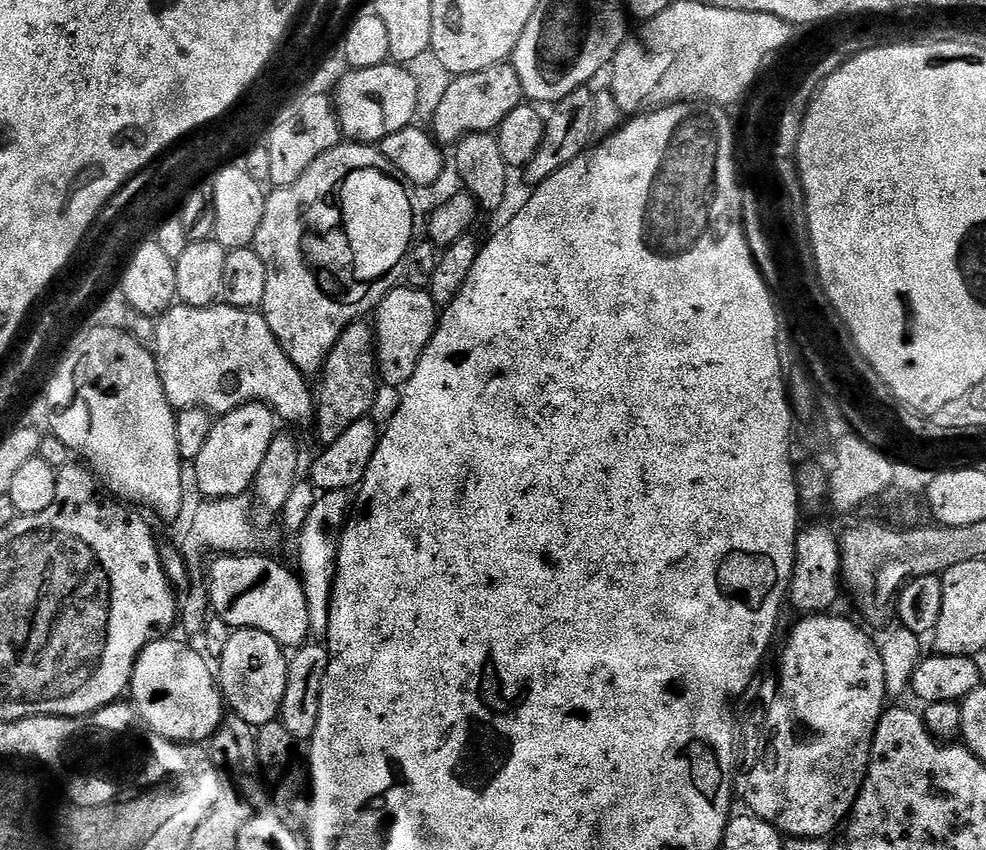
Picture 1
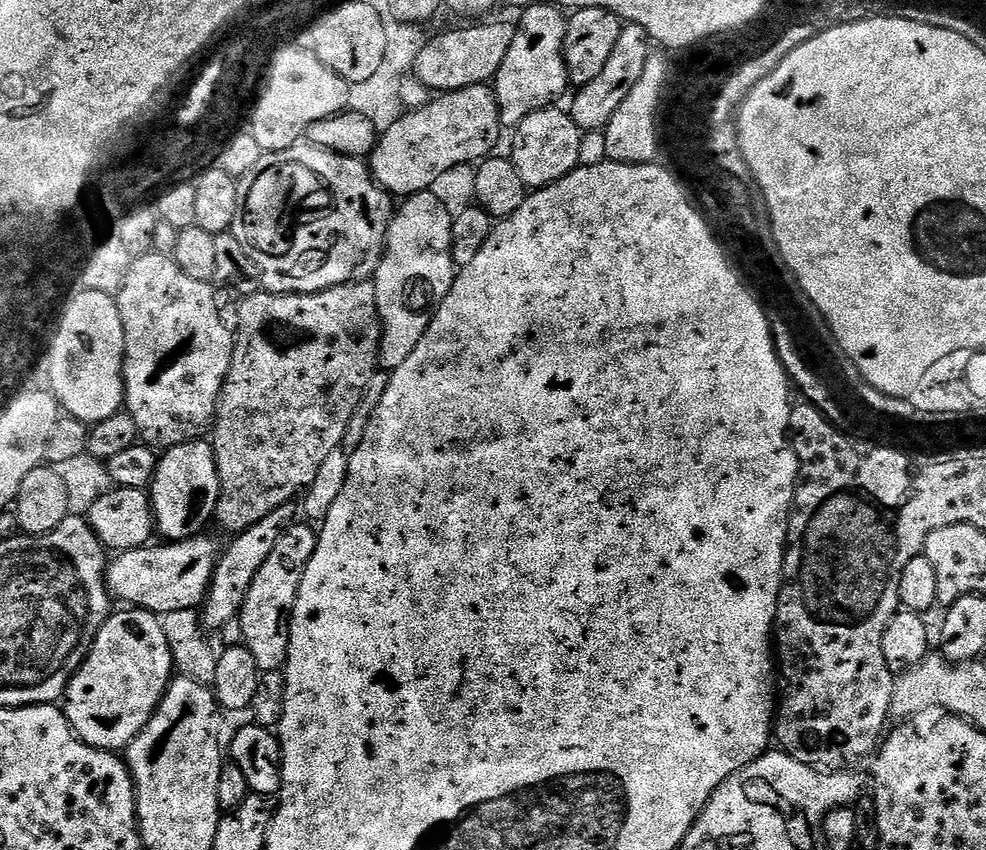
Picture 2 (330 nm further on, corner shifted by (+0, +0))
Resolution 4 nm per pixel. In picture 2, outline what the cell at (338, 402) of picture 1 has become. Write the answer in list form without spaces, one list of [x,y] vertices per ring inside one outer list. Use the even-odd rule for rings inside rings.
[[[355,280],[353,284],[342,284],[340,286],[334,286],[333,288],[327,288],[321,292],[265,292],[263,290],[258,291],[252,295],[245,295],[240,301],[240,329],[237,327],[234,332],[234,339],[236,342],[236,349],[232,355],[232,365],[228,371],[228,377],[224,383],[224,394],[220,398],[220,407],[218,409],[218,415],[214,421],[214,429],[216,433],[210,436],[210,443],[213,448],[216,449],[216,465],[220,470],[220,500],[216,503],[216,515],[214,517],[215,523],[220,523],[226,531],[232,532],[231,534],[239,534],[244,532],[250,526],[254,526],[258,522],[262,522],[262,518],[266,518],[266,514],[270,514],[274,510],[278,510],[278,506],[295,501],[296,495],[303,493],[314,482],[314,478],[318,478],[318,470],[322,466],[322,462],[326,462],[326,458],[330,458],[330,454],[334,454],[343,445],[344,435],[346,430],[350,426],[350,422],[354,418],[354,414],[358,410],[358,406],[364,401],[364,391],[368,388],[368,384],[372,381],[372,375],[378,371],[378,365],[380,364],[380,337],[382,335],[382,329],[380,327],[380,315],[378,314],[378,302],[376,301],[376,285],[372,280]]]

